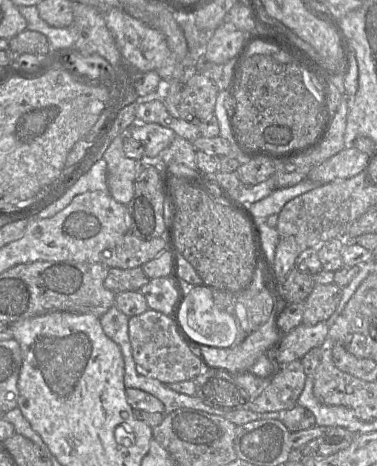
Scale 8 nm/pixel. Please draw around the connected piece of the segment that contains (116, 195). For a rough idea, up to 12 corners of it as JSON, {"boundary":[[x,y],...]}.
{"boundary":[[130,127],[103,154],[109,194],[127,205],[141,162],[126,157]]}

